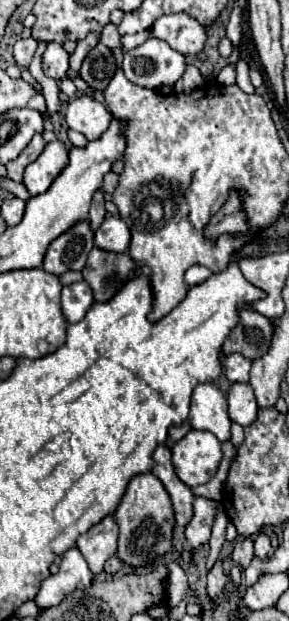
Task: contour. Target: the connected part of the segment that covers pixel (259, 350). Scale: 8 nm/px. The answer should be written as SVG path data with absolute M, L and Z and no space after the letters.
M241 309L239 325L231 331L223 345L223 353L241 353L245 359L261 359L269 351L273 337L273 321L253 309Z

